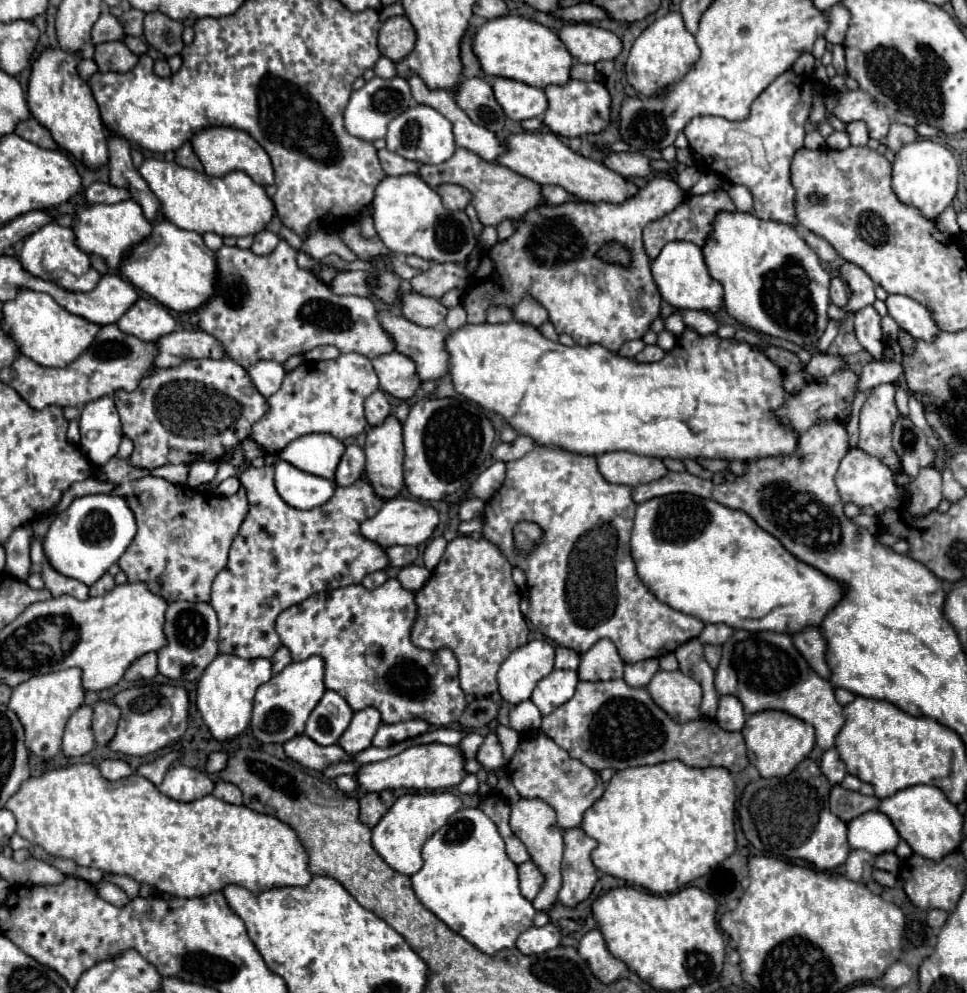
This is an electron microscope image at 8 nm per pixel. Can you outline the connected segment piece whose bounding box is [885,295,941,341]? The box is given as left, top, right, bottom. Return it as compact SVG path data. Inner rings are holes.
M889 295L885 303L889 315L899 323L899 327L909 331L915 339L935 341L935 337L941 333L931 313L927 313L927 307L921 305L919 301L905 295Z

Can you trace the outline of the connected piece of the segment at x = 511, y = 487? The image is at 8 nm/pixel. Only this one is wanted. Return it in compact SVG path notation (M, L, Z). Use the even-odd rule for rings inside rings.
M535 445L535 449L525 457L507 463L507 477L503 487L485 505L483 537L499 545L501 553L513 567L523 569L531 603L527 619L545 637L557 641L557 645L585 653L599 639L607 637L615 643L625 663L637 663L651 657L663 657L689 639L695 639L703 631L703 621L661 603L639 579L629 547L635 509L637 503L633 501L633 487L605 481L605 477L599 473L597 459L591 455L579 455L559 447ZM521 521L537 523L543 529L541 539L527 555L517 551L513 537L513 529Z

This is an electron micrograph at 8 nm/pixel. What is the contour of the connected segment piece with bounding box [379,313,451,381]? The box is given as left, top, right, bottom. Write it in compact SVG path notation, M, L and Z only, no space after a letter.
M379 313L379 321L391 333L397 351L415 361L421 381L441 379L447 375L451 355L445 349L445 341L449 331L421 327L407 321L405 317L393 317L389 313Z

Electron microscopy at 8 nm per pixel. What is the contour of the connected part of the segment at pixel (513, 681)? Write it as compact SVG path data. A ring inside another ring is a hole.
M545 639L529 641L515 649L497 673L501 697L513 705L531 699L537 681L551 673L553 657L555 645Z

